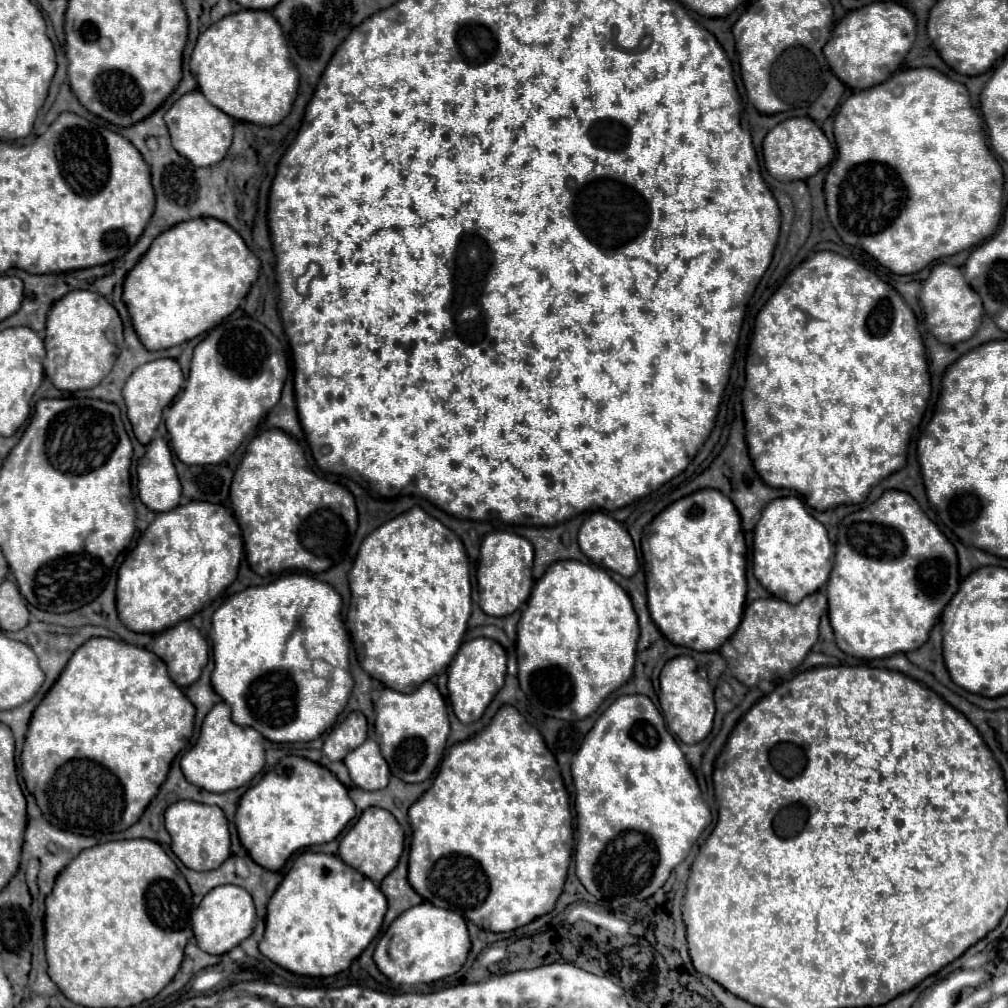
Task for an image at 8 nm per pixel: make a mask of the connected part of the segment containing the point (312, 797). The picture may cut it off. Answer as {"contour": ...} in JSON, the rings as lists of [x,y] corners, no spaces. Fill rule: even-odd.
{"contour":[[[287,755],[281,757],[279,763],[257,785],[249,787],[243,793],[236,811],[235,825],[239,839],[251,855],[251,859],[269,871],[280,871],[295,851],[333,841],[353,817],[355,817],[355,805],[349,799],[345,785],[329,769],[305,757]]]}

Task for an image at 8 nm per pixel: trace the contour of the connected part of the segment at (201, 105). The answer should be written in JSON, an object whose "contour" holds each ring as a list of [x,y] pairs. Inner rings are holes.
{"contour":[[[191,91],[179,97],[175,105],[165,113],[165,123],[169,127],[169,135],[175,151],[187,157],[195,167],[209,167],[219,163],[227,155],[227,149],[231,147],[233,119],[225,115],[221,109],[213,107],[201,95],[201,91]]]}

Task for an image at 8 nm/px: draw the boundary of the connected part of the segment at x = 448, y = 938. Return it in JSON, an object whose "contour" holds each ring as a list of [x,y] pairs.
{"contour":[[[421,903],[401,913],[393,925],[383,933],[375,949],[375,963],[383,975],[397,985],[431,983],[449,977],[461,969],[471,949],[465,919],[449,909],[435,907],[433,903]]]}

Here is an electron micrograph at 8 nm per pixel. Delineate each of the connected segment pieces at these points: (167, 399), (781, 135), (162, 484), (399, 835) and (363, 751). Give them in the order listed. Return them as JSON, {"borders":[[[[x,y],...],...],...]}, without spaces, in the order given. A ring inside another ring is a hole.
{"borders":[[[[155,359],[137,367],[123,387],[123,397],[127,403],[127,417],[133,425],[133,433],[141,445],[147,445],[161,421],[161,411],[173,401],[183,383],[181,367],[175,359]]],[[[791,117],[791,119],[781,121],[775,129],[771,129],[765,135],[763,157],[765,157],[765,167],[769,175],[773,175],[777,181],[797,181],[797,179],[809,179],[821,167],[831,163],[833,147],[829,139],[823,135],[823,131],[815,125],[813,119]]],[[[163,437],[147,445],[147,453],[137,465],[139,497],[151,511],[171,511],[181,501],[181,483],[173,465],[171,449]]],[[[379,807],[365,809],[359,821],[347,831],[343,841],[339,843],[339,857],[353,869],[361,871],[365,877],[373,879],[373,883],[383,881],[383,877],[395,869],[401,853],[403,853],[403,829],[389,811]]],[[[367,739],[361,747],[353,749],[343,763],[349,769],[353,783],[367,791],[385,789],[389,783],[389,767],[373,739]]]]}

